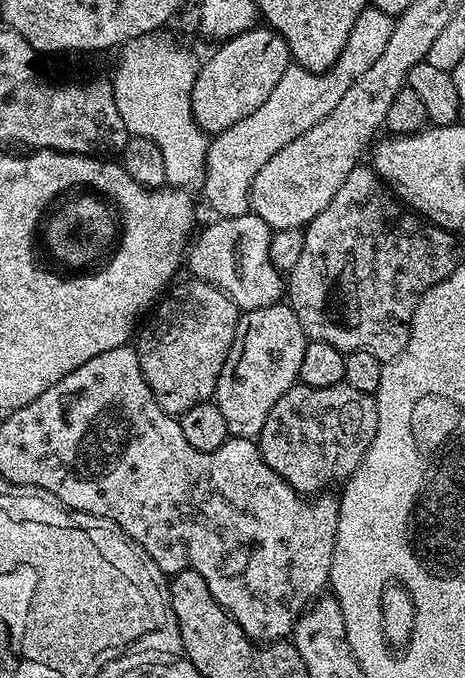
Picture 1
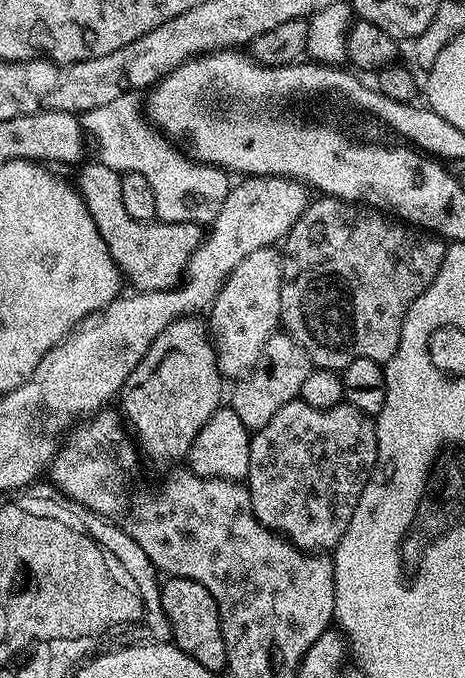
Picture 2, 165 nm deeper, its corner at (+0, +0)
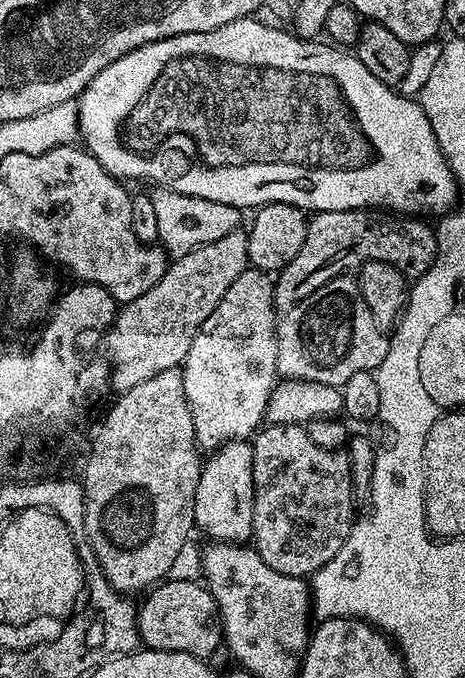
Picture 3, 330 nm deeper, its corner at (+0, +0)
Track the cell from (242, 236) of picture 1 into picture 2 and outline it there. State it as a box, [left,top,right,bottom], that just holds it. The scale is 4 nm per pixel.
[74,162,202,292]

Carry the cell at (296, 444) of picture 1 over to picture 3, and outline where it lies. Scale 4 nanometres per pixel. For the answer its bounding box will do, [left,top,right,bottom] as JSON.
[250,424,357,577]

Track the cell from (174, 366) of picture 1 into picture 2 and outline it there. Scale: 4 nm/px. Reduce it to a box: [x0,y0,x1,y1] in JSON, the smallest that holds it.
[118,316,222,464]

